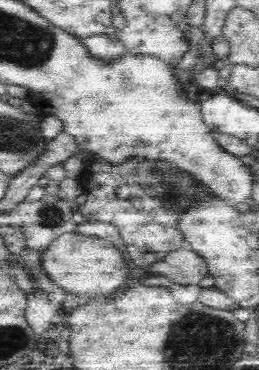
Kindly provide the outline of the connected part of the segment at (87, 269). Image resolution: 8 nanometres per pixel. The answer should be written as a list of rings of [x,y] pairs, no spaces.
[[[66,232],[54,238],[50,246],[40,252],[40,264],[50,282],[74,296],[78,296],[78,292],[84,292],[86,296],[108,296],[126,276],[122,254],[112,246],[112,242],[82,232]]]

